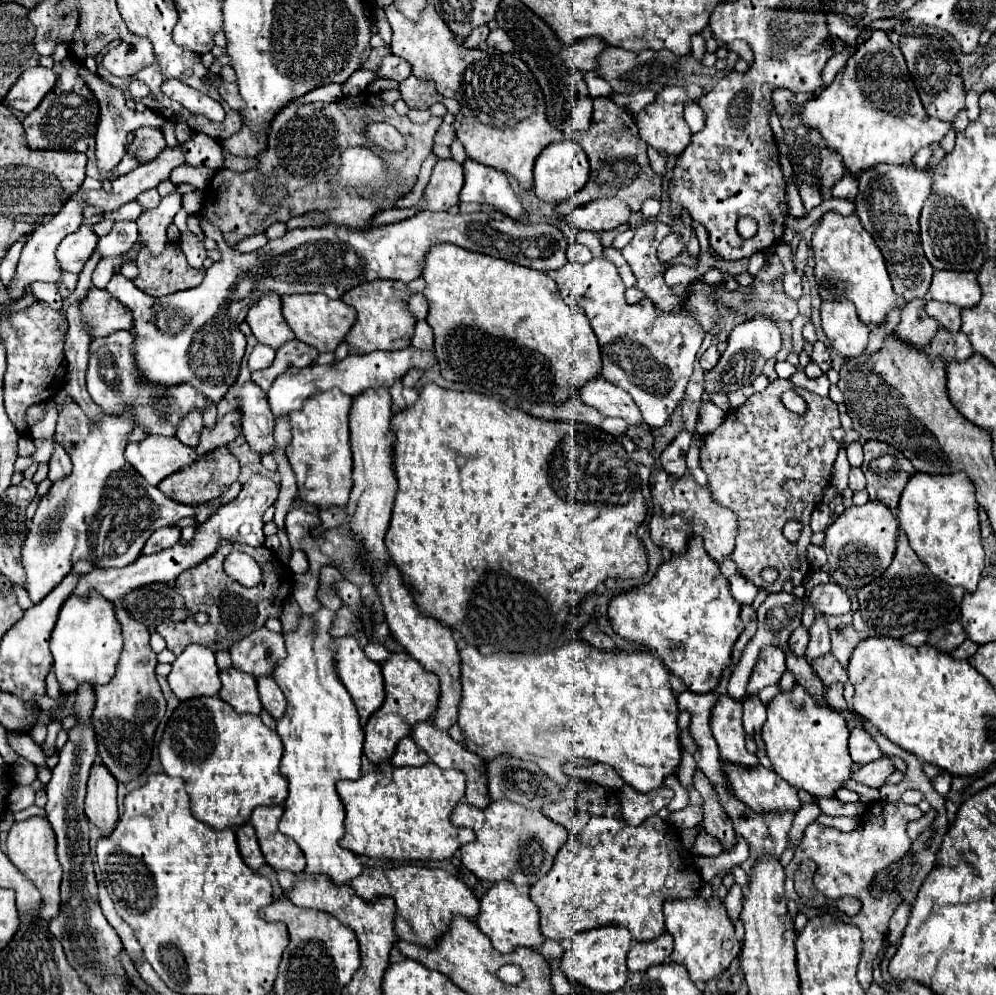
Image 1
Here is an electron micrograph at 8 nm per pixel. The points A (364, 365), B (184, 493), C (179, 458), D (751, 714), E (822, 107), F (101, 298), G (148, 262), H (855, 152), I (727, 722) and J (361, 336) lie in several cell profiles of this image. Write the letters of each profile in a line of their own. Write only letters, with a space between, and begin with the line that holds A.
A
B
C
D
E H
F
G
I
J

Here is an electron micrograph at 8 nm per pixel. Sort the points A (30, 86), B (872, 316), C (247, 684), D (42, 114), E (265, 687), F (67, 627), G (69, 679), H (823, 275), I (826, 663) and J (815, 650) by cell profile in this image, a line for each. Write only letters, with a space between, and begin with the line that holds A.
A
B H
C
D
E
F G
I
J

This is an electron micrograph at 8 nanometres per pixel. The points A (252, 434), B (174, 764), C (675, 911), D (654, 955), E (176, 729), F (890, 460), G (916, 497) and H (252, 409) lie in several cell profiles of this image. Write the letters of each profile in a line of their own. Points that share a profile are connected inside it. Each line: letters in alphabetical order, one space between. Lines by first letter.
A H
B E
C
D
F
G

